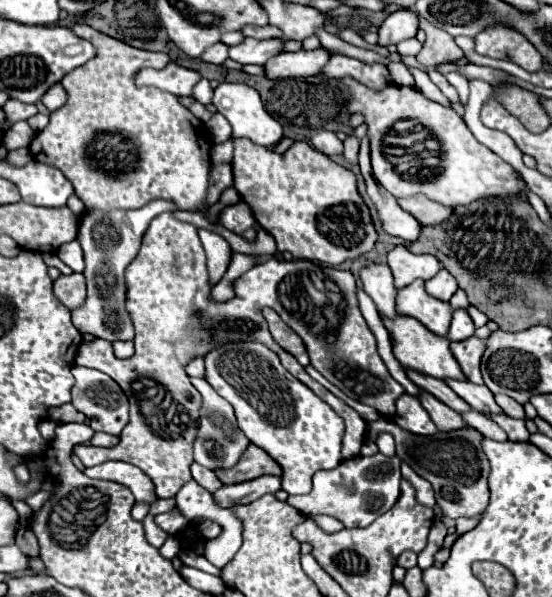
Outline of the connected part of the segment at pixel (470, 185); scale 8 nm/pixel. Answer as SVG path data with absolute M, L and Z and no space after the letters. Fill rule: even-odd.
M343 78L343 82L349 86L349 92L351 92L351 98L347 104L349 112L351 114L363 112L365 122L369 126L367 136L371 140L373 176L393 196L411 198L415 194L423 194L423 196L431 198L433 202L439 202L449 208L469 206L471 202L475 202L479 198L523 198L523 202L527 202L527 194L523 190L525 180L517 174L517 170L513 170L511 164L507 164L495 152L491 152L487 146L483 146L453 108L427 100L415 88L405 88L405 86L393 84L385 90L371 90L353 78ZM403 118L417 118L427 130L431 130L431 134L435 134L435 138L439 138L441 160L435 170L419 168L415 172L415 176L409 176L409 174L405 176L405 174L397 172L395 166L391 166L391 162L387 162L385 154L381 152L381 140L387 134L387 130L397 120L403 120Z

